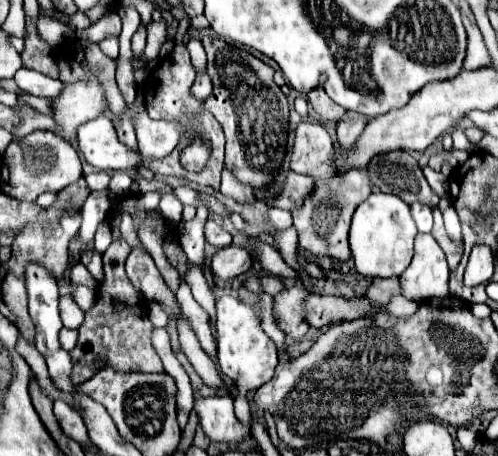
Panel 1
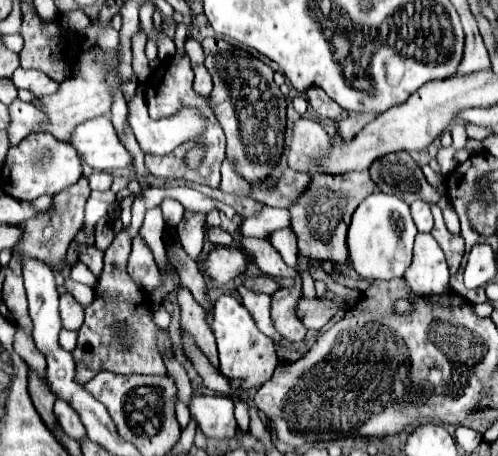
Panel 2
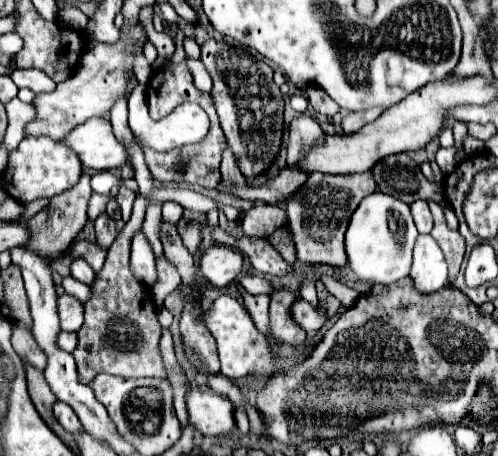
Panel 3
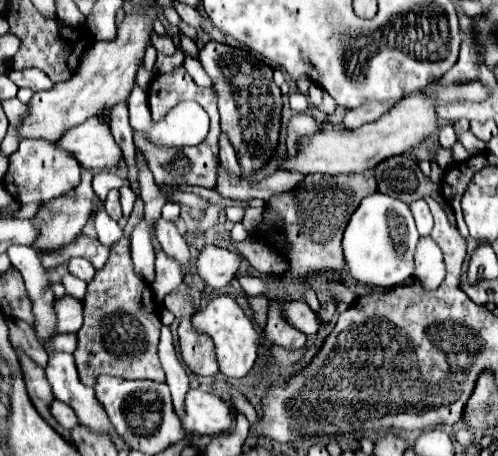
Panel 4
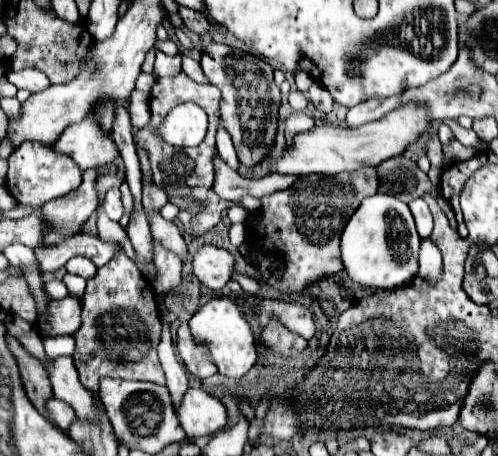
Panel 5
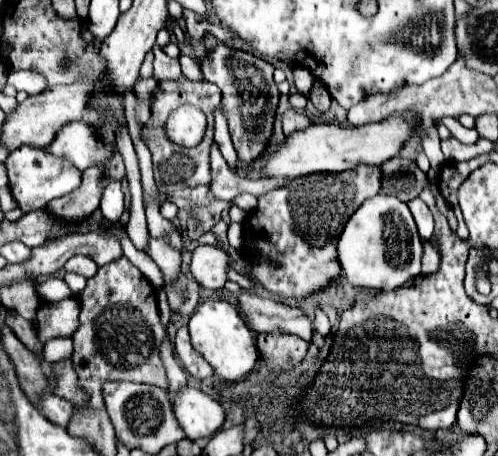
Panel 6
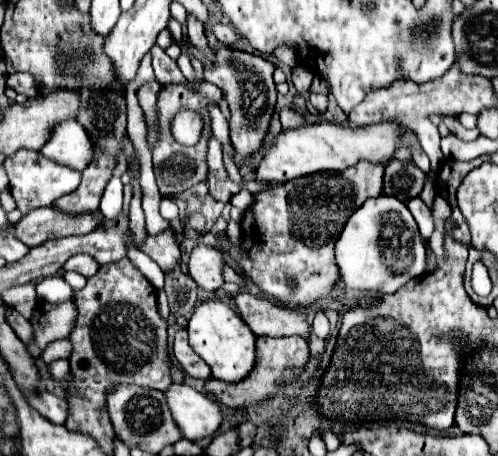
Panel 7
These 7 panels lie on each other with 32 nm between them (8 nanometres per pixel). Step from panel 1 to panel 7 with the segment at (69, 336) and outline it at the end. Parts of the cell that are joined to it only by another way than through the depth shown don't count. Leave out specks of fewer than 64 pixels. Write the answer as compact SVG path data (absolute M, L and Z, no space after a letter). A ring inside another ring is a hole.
M58 340L58 342L52 342L48 344L48 348L42 352L42 360L48 364L48 362L54 362L54 360L60 360L60 358L68 358L70 356L70 342L68 340Z

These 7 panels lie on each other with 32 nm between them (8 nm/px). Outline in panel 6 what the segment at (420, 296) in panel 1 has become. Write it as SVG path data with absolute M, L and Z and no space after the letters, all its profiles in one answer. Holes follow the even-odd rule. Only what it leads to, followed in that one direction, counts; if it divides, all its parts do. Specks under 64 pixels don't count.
M424 242L424 256L422 256L421 276L430 276L436 273L440 264L440 254L432 248L430 242Z

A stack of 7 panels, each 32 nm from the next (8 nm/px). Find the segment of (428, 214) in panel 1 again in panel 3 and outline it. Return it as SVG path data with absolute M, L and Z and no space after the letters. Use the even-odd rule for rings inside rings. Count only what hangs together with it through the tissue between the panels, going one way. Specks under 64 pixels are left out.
M416 200L410 204L412 208L412 216L414 216L414 222L416 222L416 228L420 234L430 234L434 226L434 220L432 214L430 214L430 208L424 200Z

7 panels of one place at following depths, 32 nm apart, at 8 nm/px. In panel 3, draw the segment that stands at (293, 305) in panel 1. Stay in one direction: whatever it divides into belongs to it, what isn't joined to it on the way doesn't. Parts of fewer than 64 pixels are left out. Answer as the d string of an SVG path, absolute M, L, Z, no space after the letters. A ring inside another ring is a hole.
M274 292L270 298L272 298L270 338L274 338L276 342L286 342L286 344L302 344L306 340L306 332L300 330L300 326L294 324L294 320L288 314L296 296L290 292Z

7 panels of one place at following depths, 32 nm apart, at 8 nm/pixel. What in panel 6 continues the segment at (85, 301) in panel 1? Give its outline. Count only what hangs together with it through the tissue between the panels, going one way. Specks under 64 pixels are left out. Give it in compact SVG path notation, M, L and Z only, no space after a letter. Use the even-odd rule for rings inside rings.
M66 272L64 280L66 280L66 284L70 286L70 290L72 290L74 294L78 294L78 292L84 290L84 284L86 284L86 278L84 278L84 276L74 274L74 272Z

